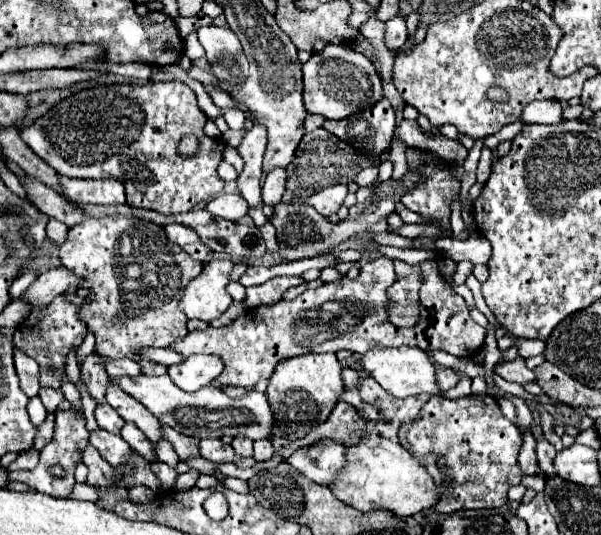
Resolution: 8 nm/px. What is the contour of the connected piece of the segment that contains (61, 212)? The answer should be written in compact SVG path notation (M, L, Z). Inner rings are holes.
M25 174L23 178L19 178L19 182L27 190L27 200L29 202L33 202L47 216L57 218L59 222L63 222L65 226L73 228L75 224L79 224L85 218L85 212L81 208L71 206L69 202L65 202L65 198L61 198L61 194L57 194L53 188L45 186L37 178Z

